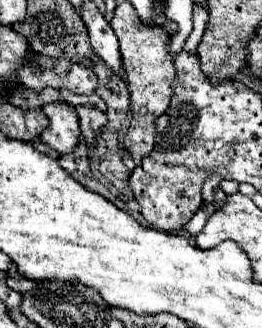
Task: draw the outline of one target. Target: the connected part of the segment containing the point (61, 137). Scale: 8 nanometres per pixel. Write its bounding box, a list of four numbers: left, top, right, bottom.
[40,103,80,153]

